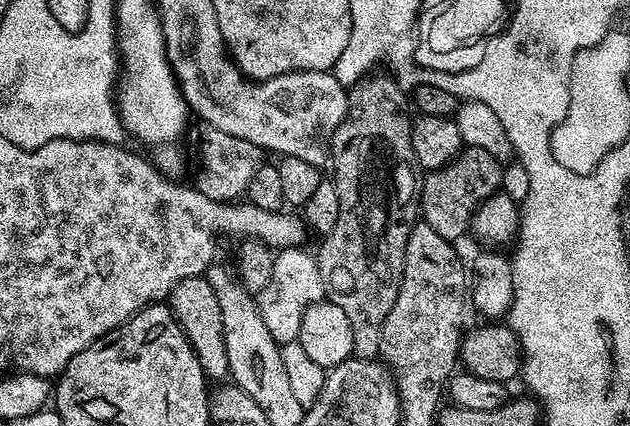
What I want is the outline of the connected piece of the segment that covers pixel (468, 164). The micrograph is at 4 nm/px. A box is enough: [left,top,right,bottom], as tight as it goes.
[419,147,504,241]

